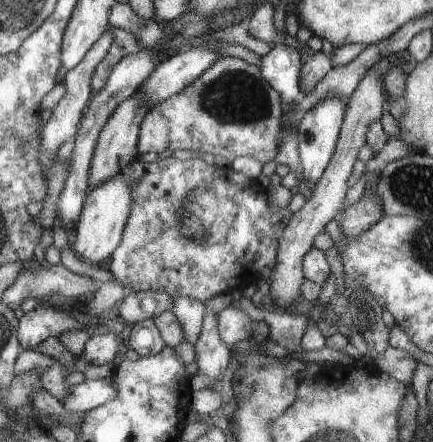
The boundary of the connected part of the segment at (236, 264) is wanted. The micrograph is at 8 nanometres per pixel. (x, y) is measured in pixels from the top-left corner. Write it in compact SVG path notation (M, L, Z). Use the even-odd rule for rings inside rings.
M168 156L150 163L135 161L127 164L122 173L128 174L128 181L132 185L131 212L129 212L128 219L124 225L122 239L112 252L110 262L108 263L108 270L122 287L129 287L131 292L142 292L145 290L162 291L172 298L187 296L189 299L202 302L204 299L209 299L209 297L214 295L231 293L237 289L243 289L249 284L255 284L260 277L264 277L266 281L268 280L272 269L275 268L276 253L279 251L279 239L283 235L285 224L291 220L292 214L289 215L286 208L271 213L269 207L267 207L265 191L261 189L257 179L247 179L245 174L231 169L230 166L218 167L215 164L208 165L195 157L178 160Z

